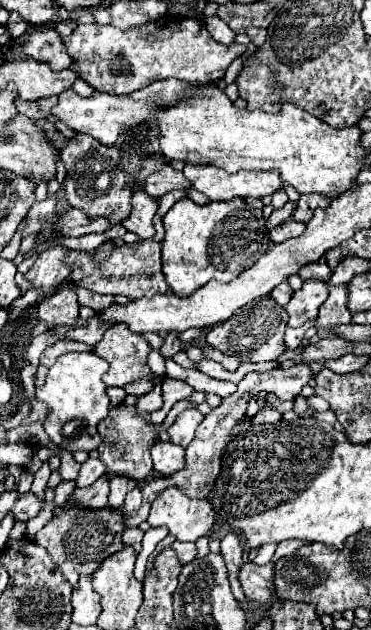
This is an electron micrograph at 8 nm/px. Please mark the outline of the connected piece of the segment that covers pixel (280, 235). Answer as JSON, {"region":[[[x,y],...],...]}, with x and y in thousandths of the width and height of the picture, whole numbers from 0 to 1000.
{"region":[[[779,348],[779,351],[757,354],[757,357],[747,357],[741,363],[730,363],[730,379],[741,386],[763,386],[763,383],[774,383],[784,376],[801,376],[817,363],[822,363],[822,354],[801,354],[801,351]]]}

